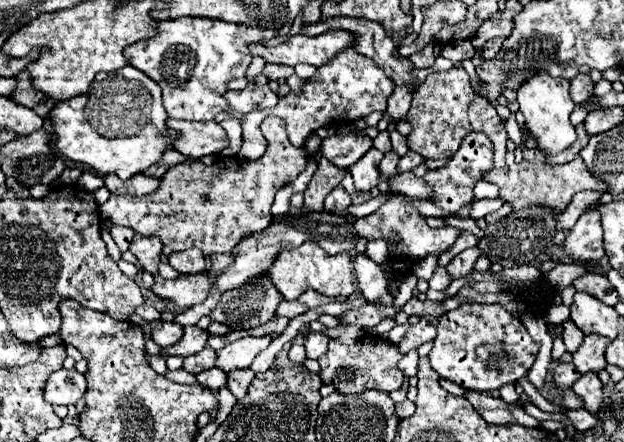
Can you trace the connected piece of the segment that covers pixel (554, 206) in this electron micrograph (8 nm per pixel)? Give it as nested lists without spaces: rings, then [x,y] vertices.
[[[580,156],[562,166],[550,166],[546,162],[532,164],[532,162],[522,160],[520,164],[512,164],[512,166],[500,168],[500,170],[492,168],[490,172],[486,172],[482,176],[482,180],[488,180],[500,188],[498,198],[502,202],[508,202],[512,206],[514,214],[520,210],[526,210],[526,208],[542,206],[542,208],[550,210],[554,216],[560,216],[566,210],[566,206],[572,202],[572,196],[576,192],[580,192],[580,190],[592,190],[592,192],[600,192],[600,194],[608,192],[608,184],[592,178],[592,174],[586,170]]]

